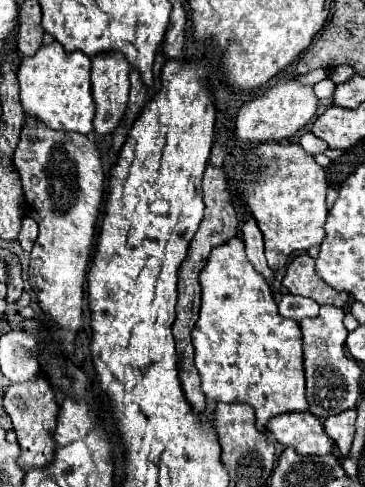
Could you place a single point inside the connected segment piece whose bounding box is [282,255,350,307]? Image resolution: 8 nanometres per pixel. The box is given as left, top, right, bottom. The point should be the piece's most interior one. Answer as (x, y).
(301, 278)

